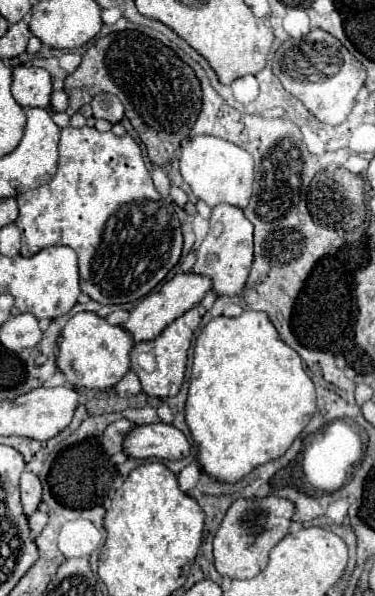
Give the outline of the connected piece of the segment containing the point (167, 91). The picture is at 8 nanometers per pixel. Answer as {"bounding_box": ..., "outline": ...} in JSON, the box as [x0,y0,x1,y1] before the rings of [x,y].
{"bounding_box":[65,30,201,166],"outline":[[[137,30],[99,38],[85,52],[81,66],[65,78],[65,88],[69,90],[67,110],[79,110],[83,104],[89,104],[93,94],[115,94],[123,102],[125,114],[145,144],[151,162],[157,166],[169,164],[177,156],[181,140],[187,138],[201,112],[201,82],[193,68],[175,50]]]}

